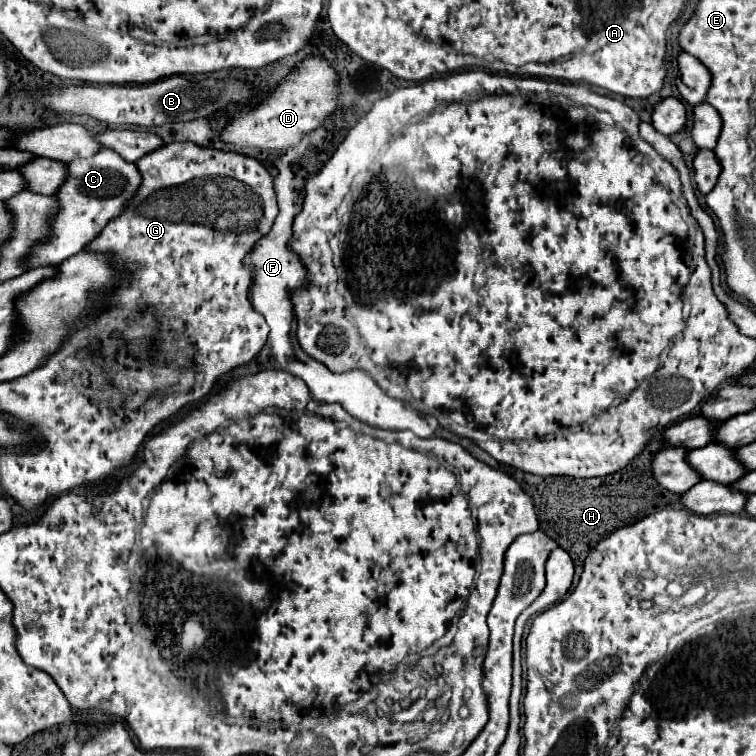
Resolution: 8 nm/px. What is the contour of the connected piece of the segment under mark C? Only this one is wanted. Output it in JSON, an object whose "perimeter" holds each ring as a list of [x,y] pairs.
{"perimeter":[[[110,148],[100,150],[100,154],[92,158],[78,158],[68,164],[68,182],[56,192],[60,198],[60,218],[56,218],[56,230],[52,230],[52,238],[48,238],[48,246],[40,246],[32,258],[28,258],[28,268],[36,268],[42,264],[60,264],[64,258],[70,258],[84,250],[106,224],[120,214],[124,214],[128,202],[134,198],[142,184],[142,176],[132,162],[126,162],[120,154]]]}

